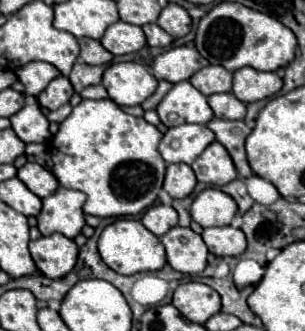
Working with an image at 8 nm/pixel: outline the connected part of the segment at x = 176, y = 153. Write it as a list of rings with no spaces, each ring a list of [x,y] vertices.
[[[176,125],[170,127],[160,145],[158,151],[166,163],[192,163],[210,143],[214,141],[214,133],[206,125]]]

